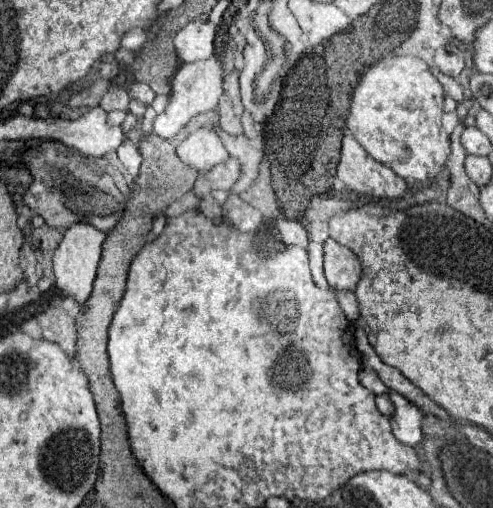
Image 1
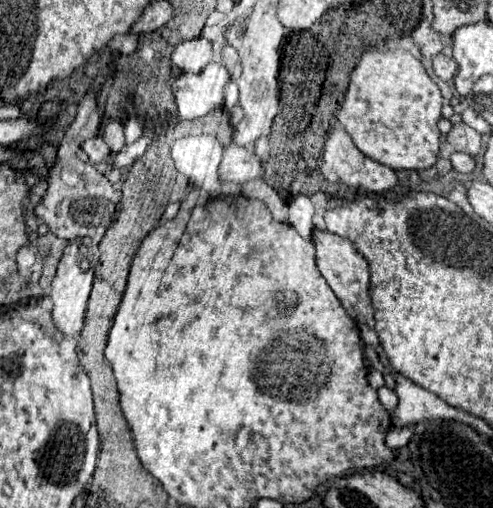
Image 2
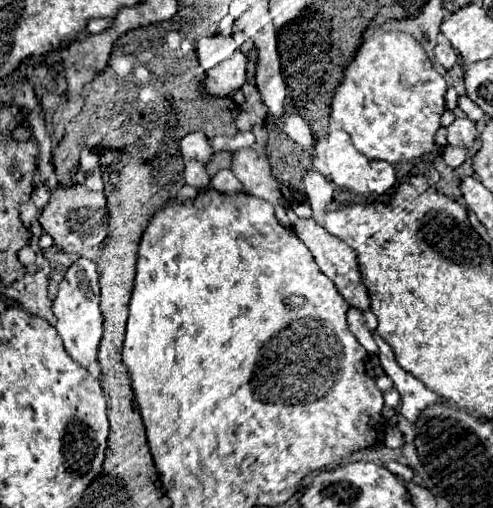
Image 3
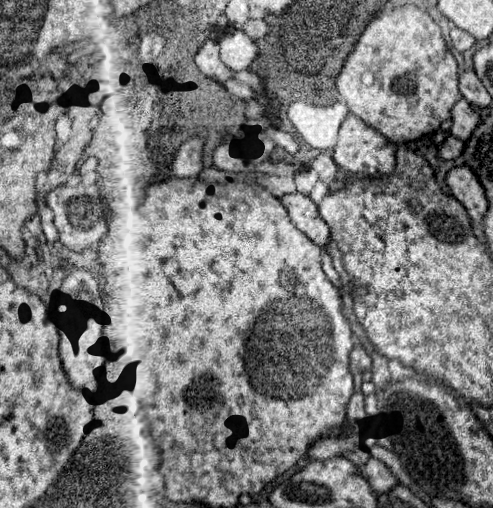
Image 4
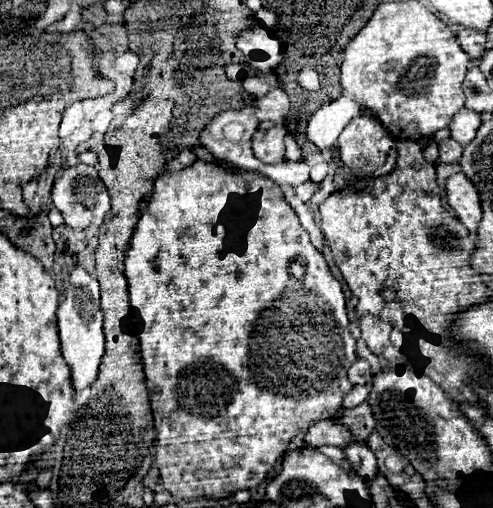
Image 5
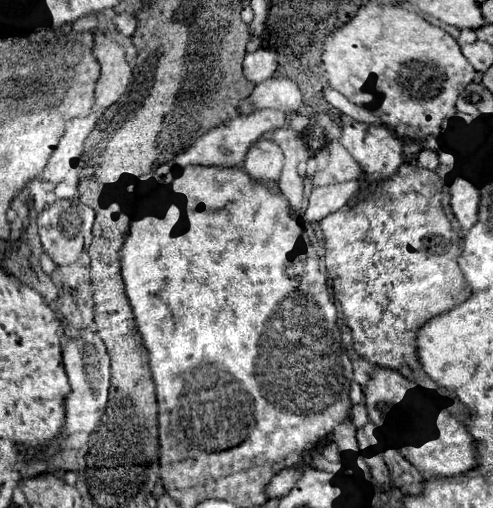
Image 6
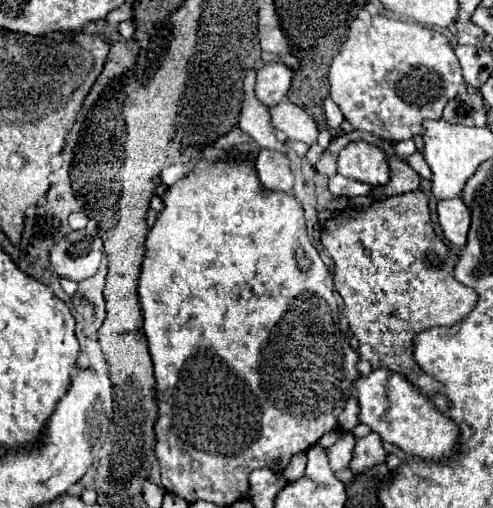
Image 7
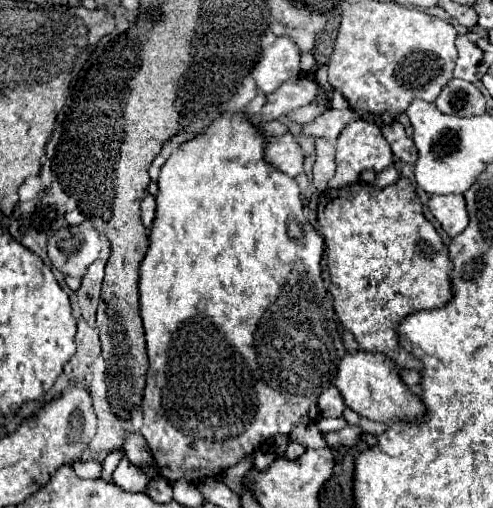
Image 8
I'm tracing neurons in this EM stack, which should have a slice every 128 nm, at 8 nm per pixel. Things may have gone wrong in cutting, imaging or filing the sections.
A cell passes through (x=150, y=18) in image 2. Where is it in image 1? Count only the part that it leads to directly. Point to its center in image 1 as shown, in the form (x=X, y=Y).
(x=171, y=0)

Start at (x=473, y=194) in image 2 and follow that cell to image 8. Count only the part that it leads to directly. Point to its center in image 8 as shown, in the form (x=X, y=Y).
(x=451, y=212)

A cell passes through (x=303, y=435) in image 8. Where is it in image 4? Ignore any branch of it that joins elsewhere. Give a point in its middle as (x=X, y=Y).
(x=380, y=478)

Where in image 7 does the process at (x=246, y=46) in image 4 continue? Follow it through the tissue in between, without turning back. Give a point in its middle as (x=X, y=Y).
(x=274, y=80)

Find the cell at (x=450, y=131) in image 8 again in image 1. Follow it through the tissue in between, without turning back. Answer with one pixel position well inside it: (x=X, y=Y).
(x=475, y=142)

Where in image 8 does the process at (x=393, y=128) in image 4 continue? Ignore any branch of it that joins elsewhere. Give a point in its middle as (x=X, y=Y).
(x=387, y=54)

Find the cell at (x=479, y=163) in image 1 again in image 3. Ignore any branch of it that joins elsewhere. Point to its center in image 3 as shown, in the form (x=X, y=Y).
(x=454, y=156)

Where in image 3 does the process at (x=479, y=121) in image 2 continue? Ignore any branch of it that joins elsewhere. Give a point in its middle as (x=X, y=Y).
(x=475, y=113)

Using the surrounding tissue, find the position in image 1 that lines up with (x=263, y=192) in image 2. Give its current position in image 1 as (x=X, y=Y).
(x=264, y=195)

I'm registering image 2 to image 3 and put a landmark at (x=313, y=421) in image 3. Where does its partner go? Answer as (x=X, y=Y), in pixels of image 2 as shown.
(x=312, y=427)

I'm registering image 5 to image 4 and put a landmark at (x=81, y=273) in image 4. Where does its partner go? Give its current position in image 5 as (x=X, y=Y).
(x=81, y=252)

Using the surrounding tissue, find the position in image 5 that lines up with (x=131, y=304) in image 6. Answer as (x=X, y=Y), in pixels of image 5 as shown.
(x=131, y=279)

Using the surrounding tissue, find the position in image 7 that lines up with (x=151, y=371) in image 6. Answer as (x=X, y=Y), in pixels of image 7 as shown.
(x=153, y=384)

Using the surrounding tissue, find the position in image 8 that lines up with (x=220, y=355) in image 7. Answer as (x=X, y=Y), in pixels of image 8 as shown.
(x=214, y=340)

